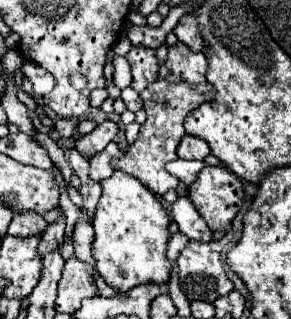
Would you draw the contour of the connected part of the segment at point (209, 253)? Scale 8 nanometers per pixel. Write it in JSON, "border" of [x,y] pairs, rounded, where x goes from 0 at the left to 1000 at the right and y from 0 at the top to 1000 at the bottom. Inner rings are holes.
{"border":[[[780,746],[725,752],[711,765],[656,752],[608,803],[601,828],[615,840],[622,903],[649,940],[732,947],[801,909],[801,884],[780,871],[759,821],[773,759]]]}

